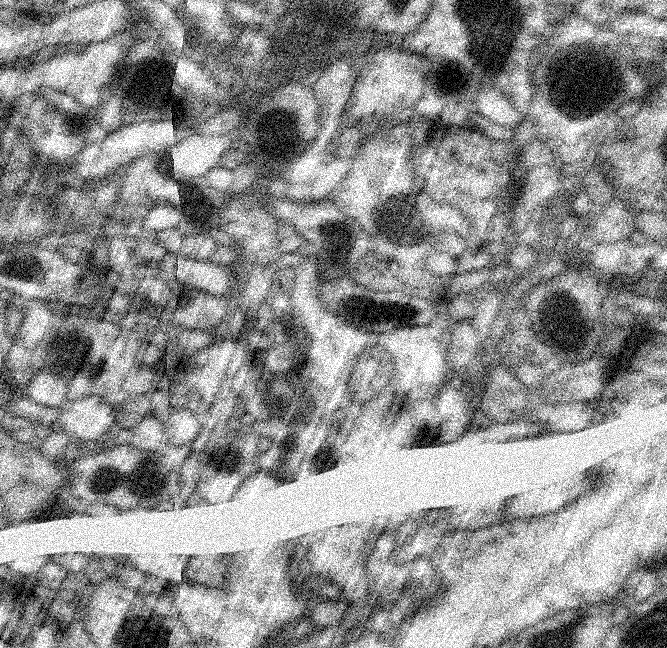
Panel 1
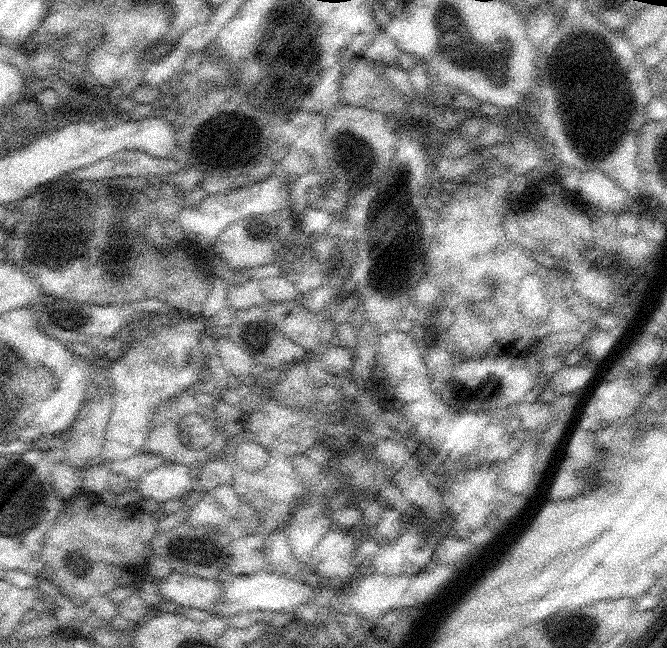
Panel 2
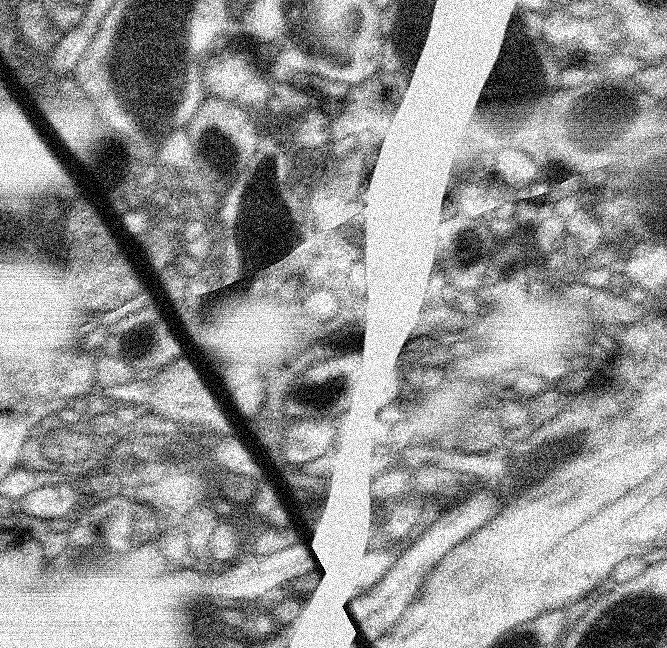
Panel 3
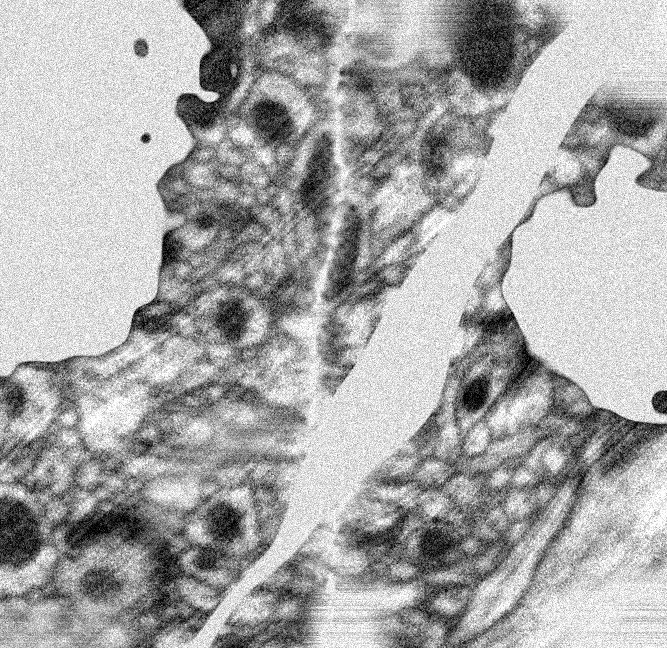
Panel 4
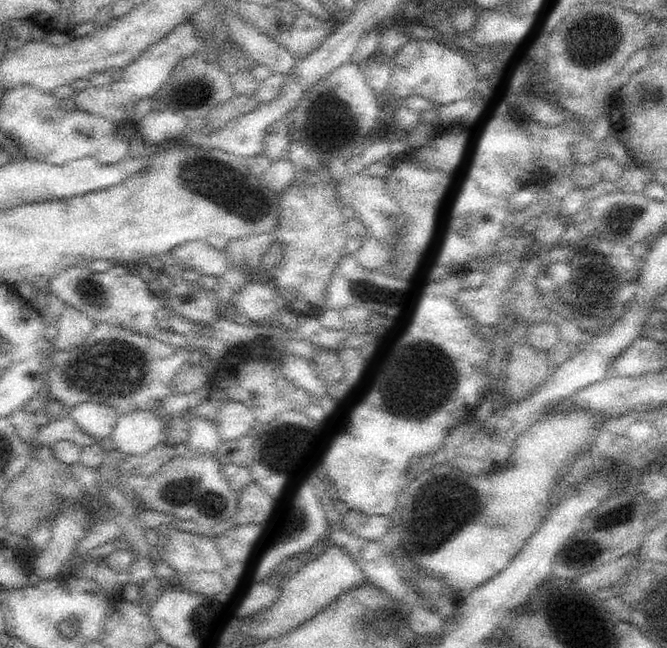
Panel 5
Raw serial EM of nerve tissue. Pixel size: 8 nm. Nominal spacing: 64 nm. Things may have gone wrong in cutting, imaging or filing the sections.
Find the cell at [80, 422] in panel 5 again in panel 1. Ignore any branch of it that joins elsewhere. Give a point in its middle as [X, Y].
[46, 390]

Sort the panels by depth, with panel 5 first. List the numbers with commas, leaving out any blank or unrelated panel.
5, 1, 2, 3, 4

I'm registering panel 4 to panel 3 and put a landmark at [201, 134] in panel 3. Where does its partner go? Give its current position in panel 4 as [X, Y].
[259, 109]

